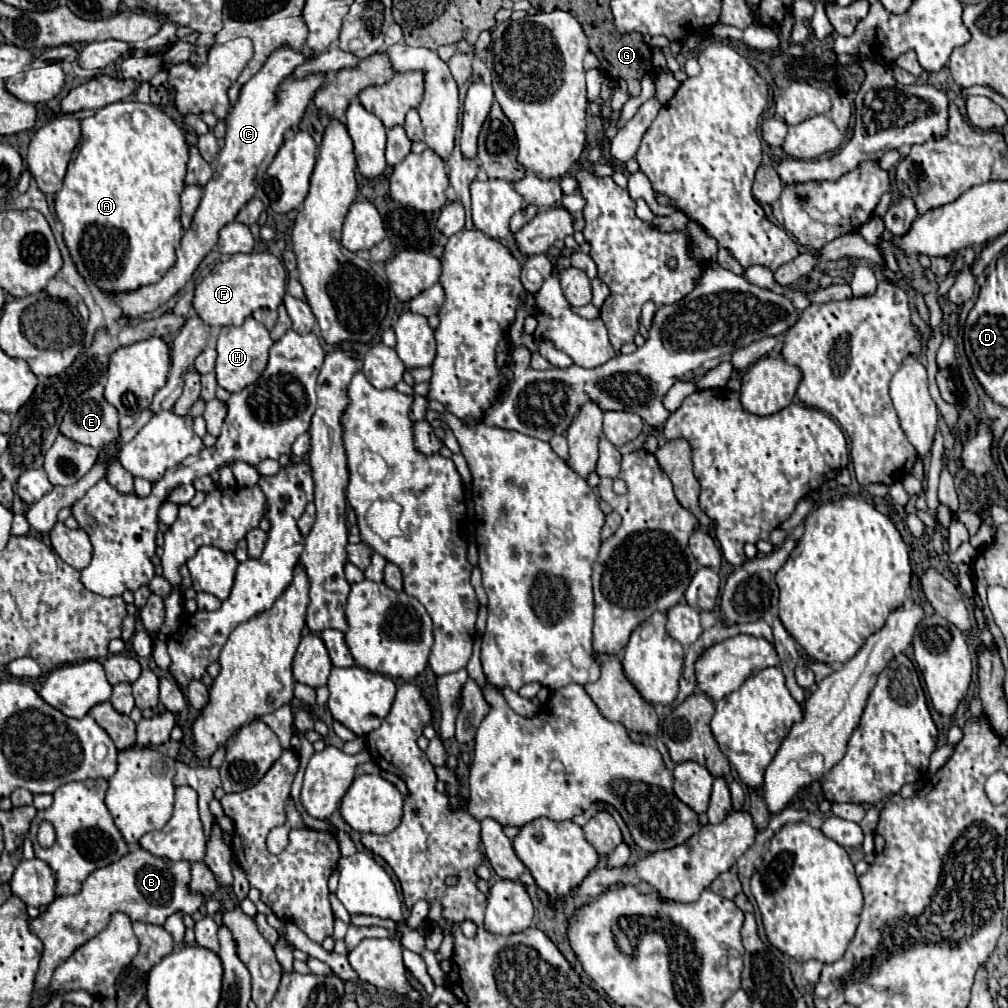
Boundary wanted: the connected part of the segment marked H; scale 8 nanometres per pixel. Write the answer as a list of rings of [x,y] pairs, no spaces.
[[[247,317],[241,327],[233,327],[233,325],[223,327],[217,339],[217,367],[215,367],[217,385],[227,389],[229,393],[237,393],[247,385],[253,385],[267,367],[271,345],[273,345],[273,339],[267,327],[255,321],[253,317]]]

